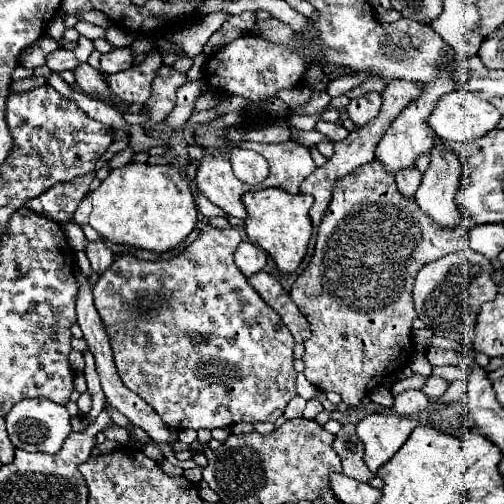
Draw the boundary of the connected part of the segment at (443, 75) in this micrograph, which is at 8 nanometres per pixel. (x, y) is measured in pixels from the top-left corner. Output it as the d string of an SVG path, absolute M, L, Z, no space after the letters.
M440 66L440 76L432 82L424 82L420 84L420 98L416 98L416 102L410 102L400 114L398 118L392 122L392 126L386 130L386 134L382 136L382 140L376 146L376 160L380 160L388 172L396 174L398 170L404 170L408 166L414 166L418 154L426 154L432 148L432 128L428 126L428 116L432 114L436 102L440 100L442 94L448 94L452 90L456 90L458 86L448 78L448 70L444 66Z

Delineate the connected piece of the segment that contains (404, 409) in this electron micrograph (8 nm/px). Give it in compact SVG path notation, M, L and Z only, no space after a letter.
M406 390L394 396L394 410L400 416L414 416L428 406L428 396L422 390Z

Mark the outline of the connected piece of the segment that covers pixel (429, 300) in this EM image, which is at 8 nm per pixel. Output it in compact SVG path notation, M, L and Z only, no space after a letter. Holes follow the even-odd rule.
M472 248L448 254L428 266L416 276L414 304L418 318L436 332L464 332L476 324L476 316L484 302L496 298L498 290L492 282L492 264ZM440 288L440 290L438 290Z

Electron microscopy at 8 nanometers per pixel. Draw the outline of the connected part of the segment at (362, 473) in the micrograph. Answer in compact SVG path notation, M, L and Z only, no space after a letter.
M346 424L340 428L340 432L334 436L332 442L336 454L342 460L342 472L348 478L354 478L358 482L370 482L374 474L368 470L368 466L362 460L364 454L364 444L360 442L354 424Z

